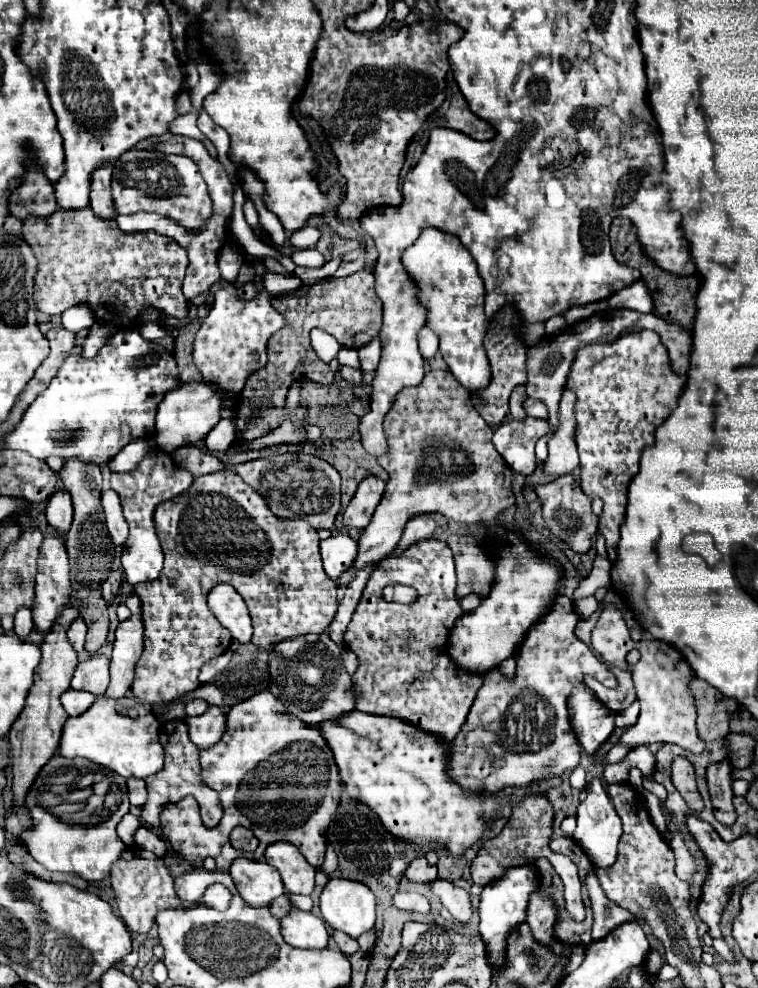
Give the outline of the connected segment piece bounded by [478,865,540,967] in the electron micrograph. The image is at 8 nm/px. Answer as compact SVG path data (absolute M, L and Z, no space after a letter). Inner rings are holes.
M522 865L516 869L508 869L508 873L500 879L494 881L492 885L486 885L482 895L480 895L480 905L478 905L478 913L480 913L480 935L484 939L486 945L486 953L488 953L488 961L492 967L500 967L506 963L506 939L508 933L526 921L526 907L528 907L528 899L530 895L540 887L540 875L538 869L534 865Z

